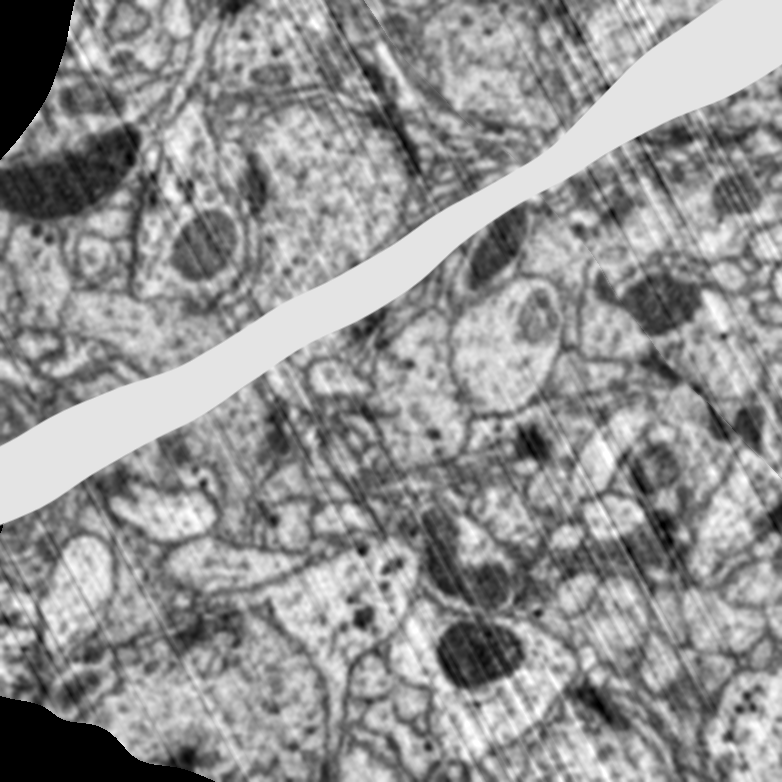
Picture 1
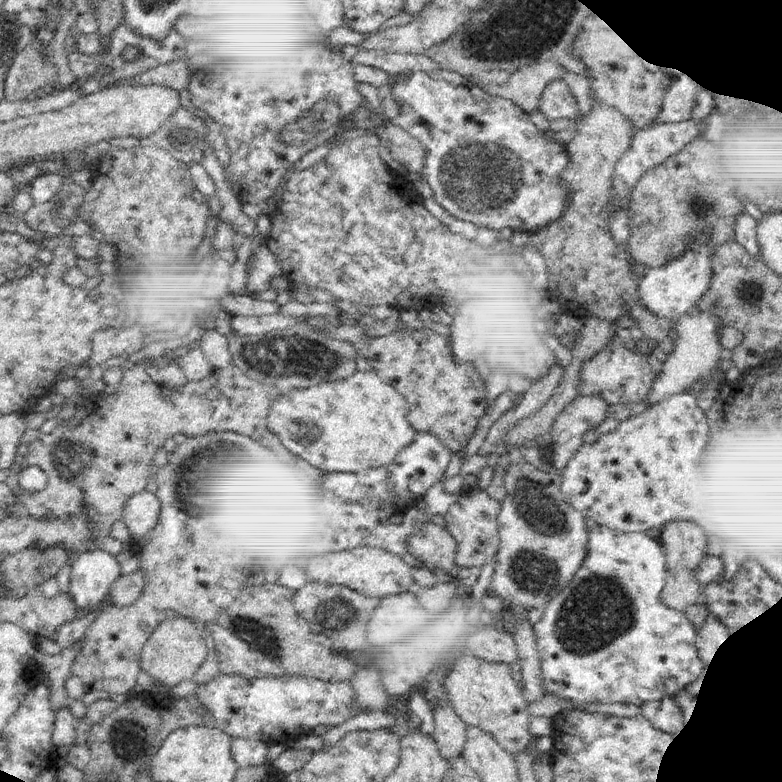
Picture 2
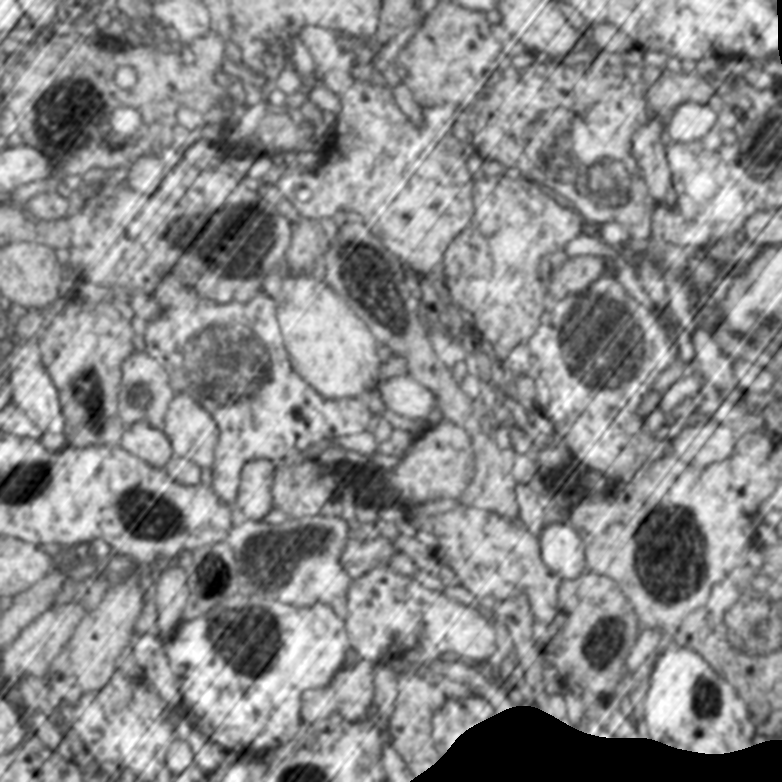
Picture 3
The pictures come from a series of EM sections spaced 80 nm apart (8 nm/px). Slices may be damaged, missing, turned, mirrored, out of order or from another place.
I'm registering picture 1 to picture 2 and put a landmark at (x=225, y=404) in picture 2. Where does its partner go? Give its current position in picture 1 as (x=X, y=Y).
(x=566, y=242)

